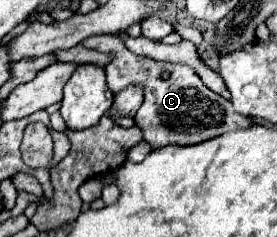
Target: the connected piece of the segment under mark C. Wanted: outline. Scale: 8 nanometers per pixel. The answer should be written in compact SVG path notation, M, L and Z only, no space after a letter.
M111 34L87 38L83 46L113 54L113 60L107 64L107 86L113 94L119 94L123 88L133 84L143 88L145 100L139 112L135 114L135 124L141 128L143 140L149 142L153 148L161 148L169 144L177 144L177 146L199 144L215 136L221 136L225 132L253 124L251 118L237 114L229 100L211 92L201 82L197 72L187 64L171 64L145 56L135 56L131 50L127 50L127 46L119 36L111 36Z

